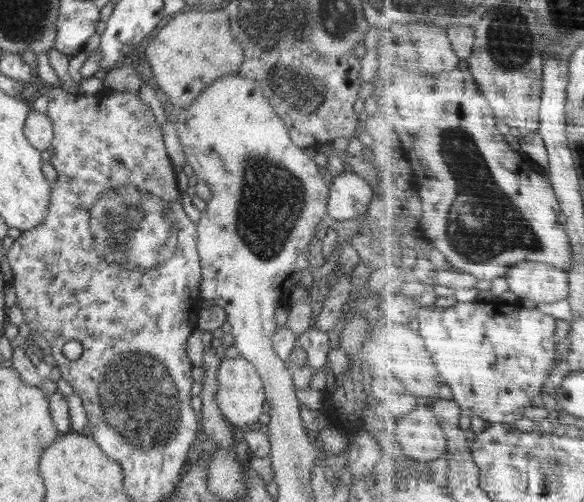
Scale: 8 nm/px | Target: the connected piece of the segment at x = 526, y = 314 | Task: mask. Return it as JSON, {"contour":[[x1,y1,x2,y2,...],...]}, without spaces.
{"contour":[[501,300,457,302,452,307,422,307,418,316,419,333,426,340,426,347,433,354,441,376,452,388,454,399,459,402,465,416,478,416,486,424,507,423,514,426,521,420,533,399,545,390,545,381,550,379,556,365,566,368,565,352,559,355,555,324,557,318,545,312,540,305,530,307,528,304,519,308,510,302]]}

